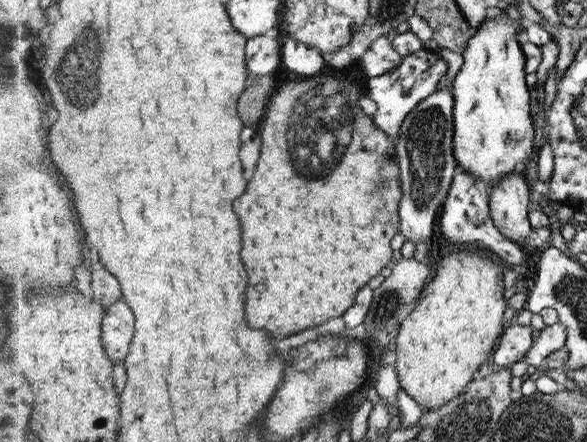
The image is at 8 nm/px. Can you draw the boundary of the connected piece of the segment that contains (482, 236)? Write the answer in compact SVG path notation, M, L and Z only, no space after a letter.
M458 169L452 177L452 185L442 209L442 217L440 217L440 230L446 240L451 245L484 248L492 253L498 254L498 259L504 259L509 264L522 267L530 271L534 271L535 257L530 255L529 251L524 250L520 244L512 242L498 230L491 219L489 211L489 192L490 187L482 180L482 178L474 178L472 174Z

